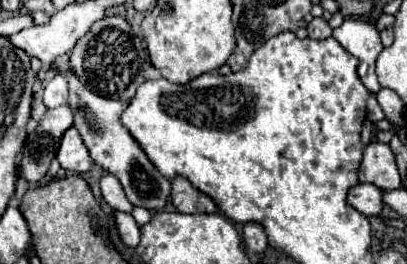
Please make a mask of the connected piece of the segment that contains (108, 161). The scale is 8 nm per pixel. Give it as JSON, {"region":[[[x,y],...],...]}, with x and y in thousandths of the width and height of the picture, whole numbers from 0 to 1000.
{"region":[[[167,277],[162,299],[172,314],[167,398],[182,420],[182,481],[192,489],[206,549],[216,557],[226,610],[241,617],[246,633],[256,633],[265,655],[275,655],[300,693],[305,731],[329,784],[354,784],[373,807],[398,799],[418,754],[423,701],[364,610],[359,580],[344,564],[344,549],[329,534],[329,519],[314,504],[314,489],[300,481],[295,436],[314,390],[285,383],[285,375],[260,375],[260,367],[246,367],[246,360],[216,345],[182,277]]]}

